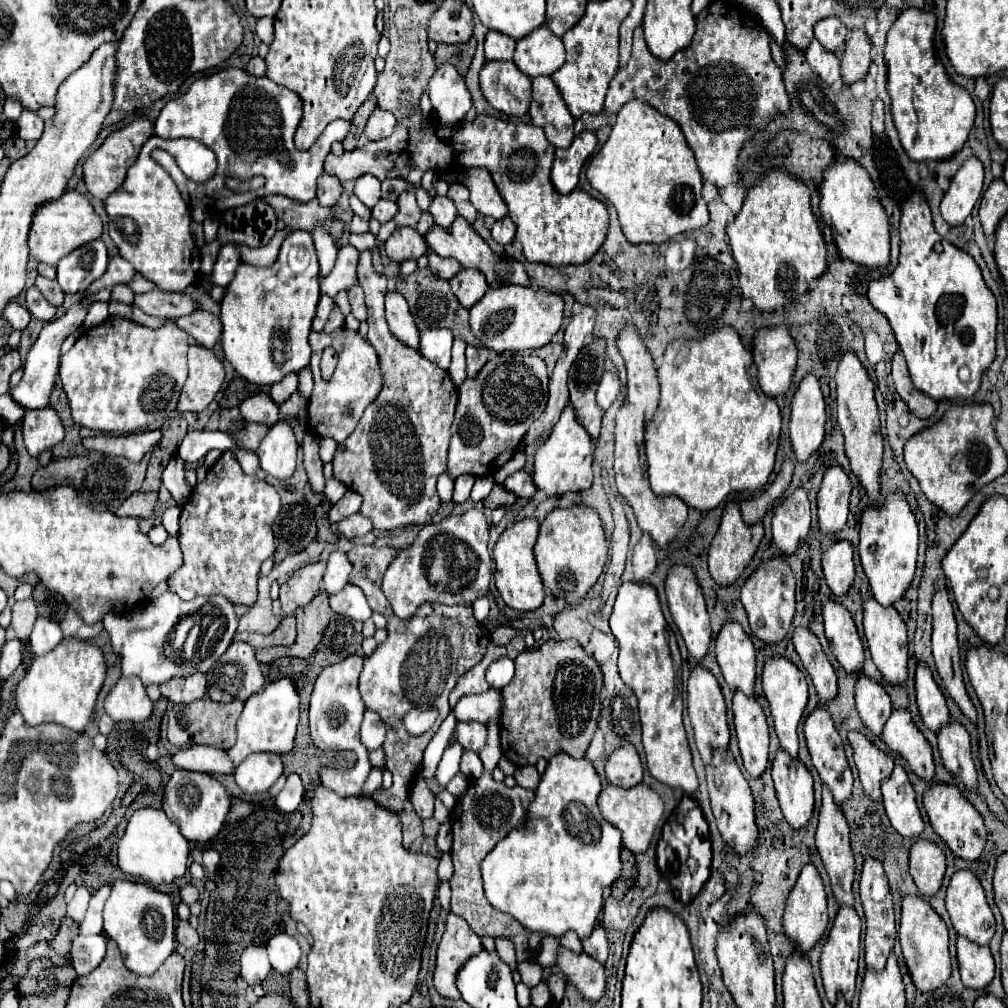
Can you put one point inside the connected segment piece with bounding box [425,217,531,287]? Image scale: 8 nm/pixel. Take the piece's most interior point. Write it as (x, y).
(461, 241)

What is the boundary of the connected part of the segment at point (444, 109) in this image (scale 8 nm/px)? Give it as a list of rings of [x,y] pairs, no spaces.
[[[443,63],[437,67],[435,75],[429,81],[427,93],[435,115],[449,125],[465,119],[467,111],[473,105],[471,95],[465,87],[465,79],[451,63]]]

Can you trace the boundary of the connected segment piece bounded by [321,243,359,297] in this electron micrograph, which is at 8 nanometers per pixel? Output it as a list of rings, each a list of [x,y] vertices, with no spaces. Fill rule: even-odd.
[[[349,243],[343,245],[337,253],[335,267],[327,277],[321,279],[321,293],[335,297],[341,289],[357,285],[357,261],[359,261],[359,251]]]

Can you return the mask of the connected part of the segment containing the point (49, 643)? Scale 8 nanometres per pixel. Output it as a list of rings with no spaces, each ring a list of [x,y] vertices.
[[[39,615],[37,621],[35,621],[35,627],[33,627],[33,633],[31,633],[31,637],[29,637],[31,651],[33,651],[35,655],[45,655],[45,653],[49,653],[61,639],[63,639],[63,633],[61,633],[59,623],[55,623],[55,621]]]

